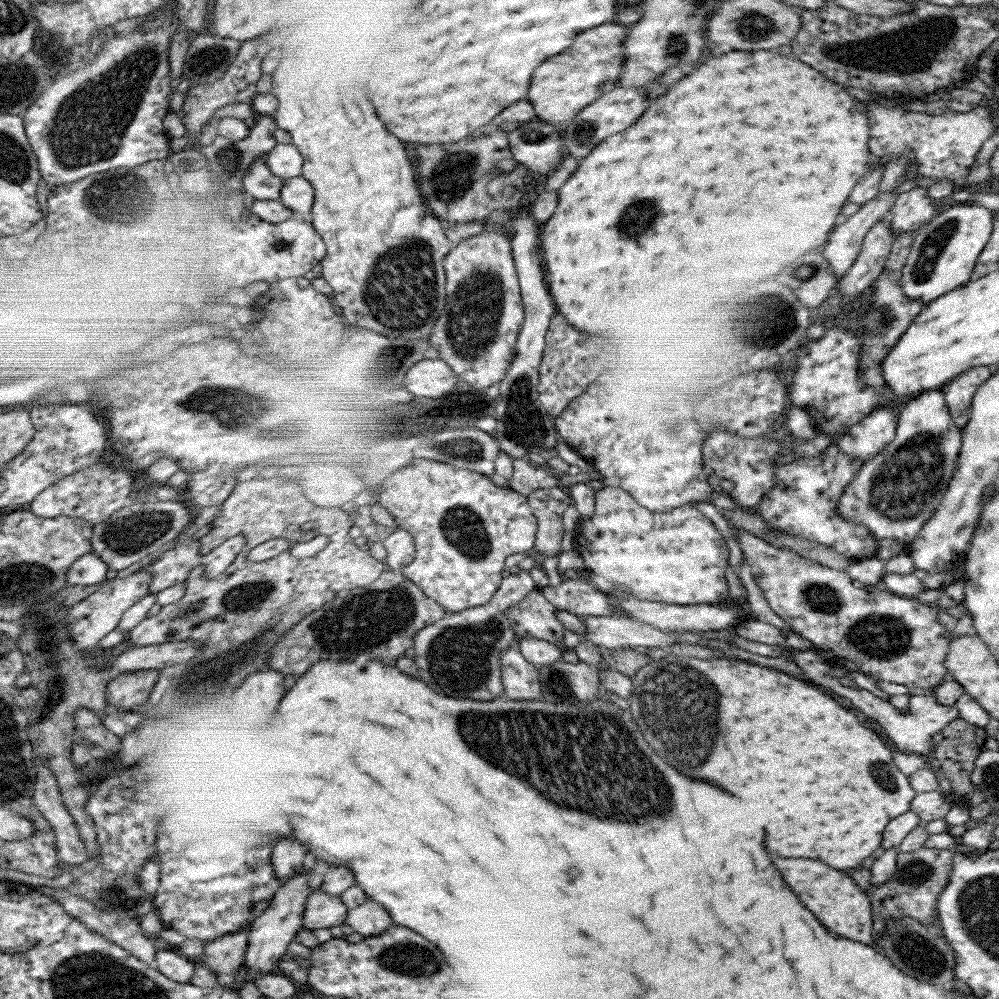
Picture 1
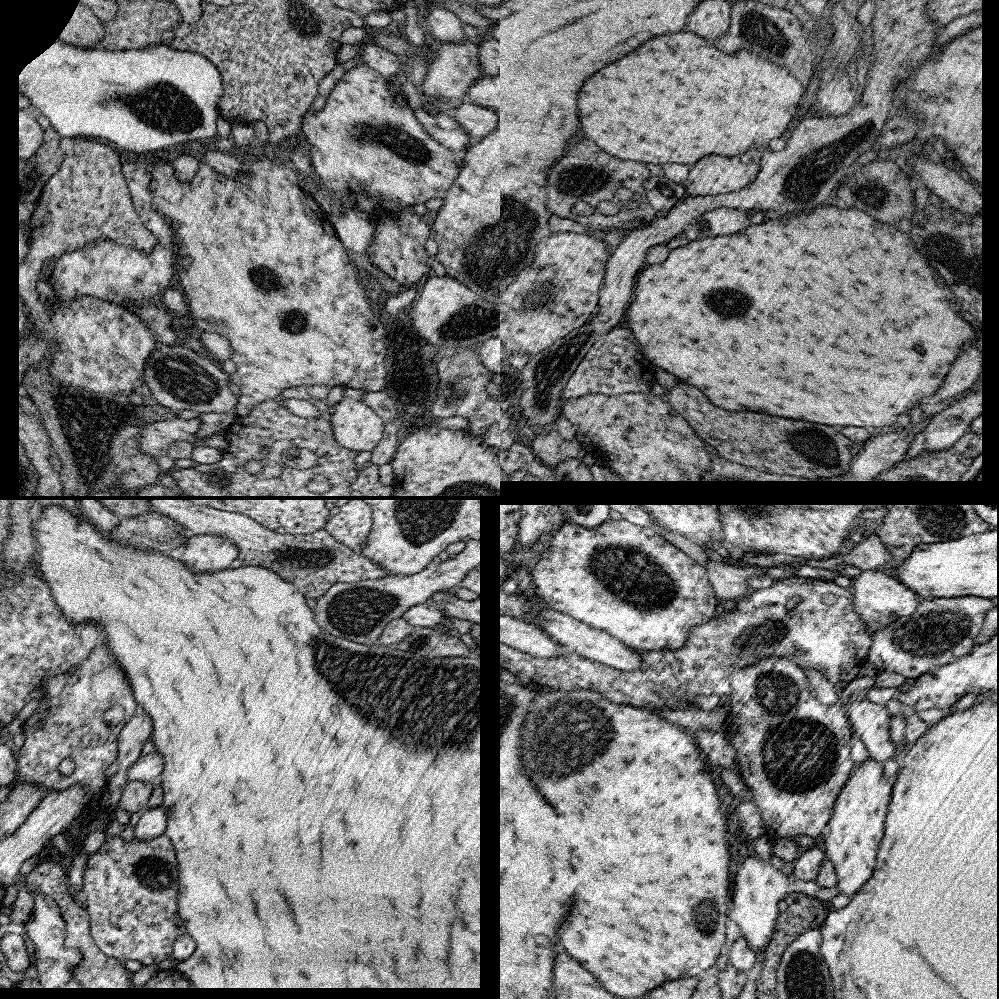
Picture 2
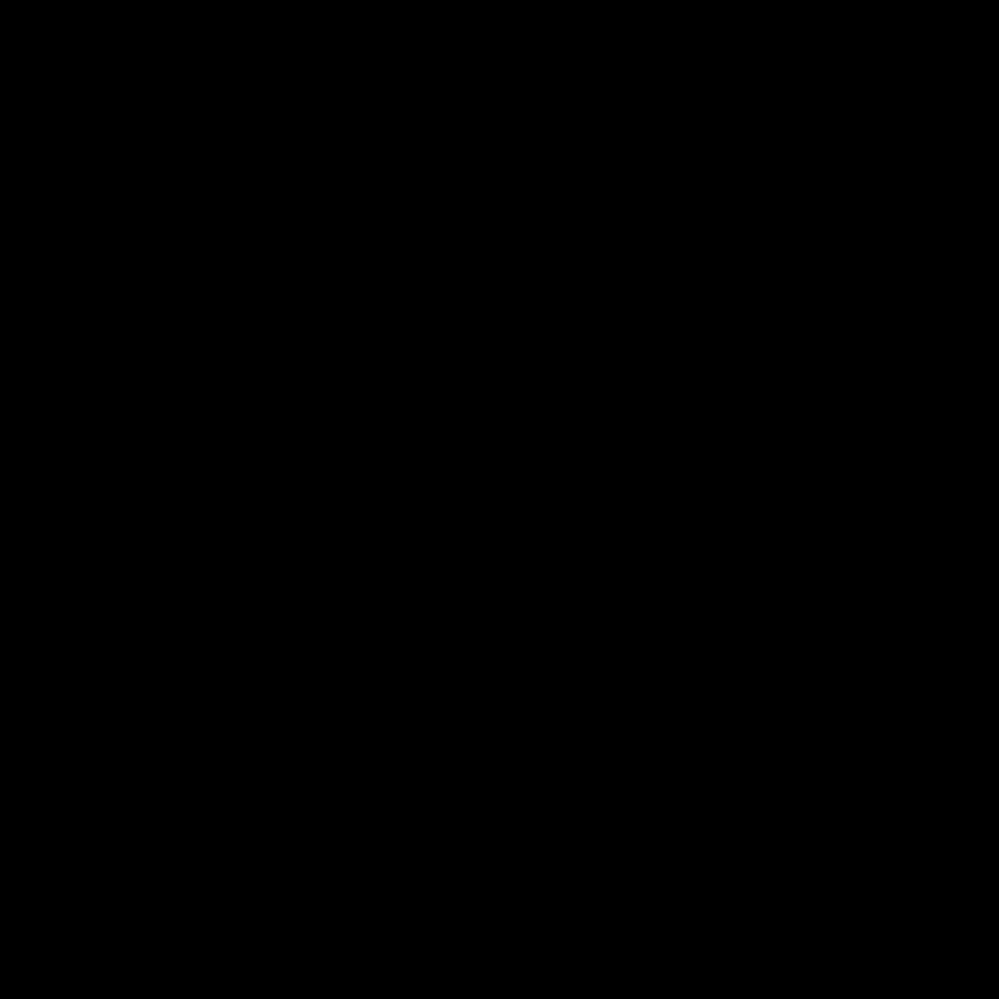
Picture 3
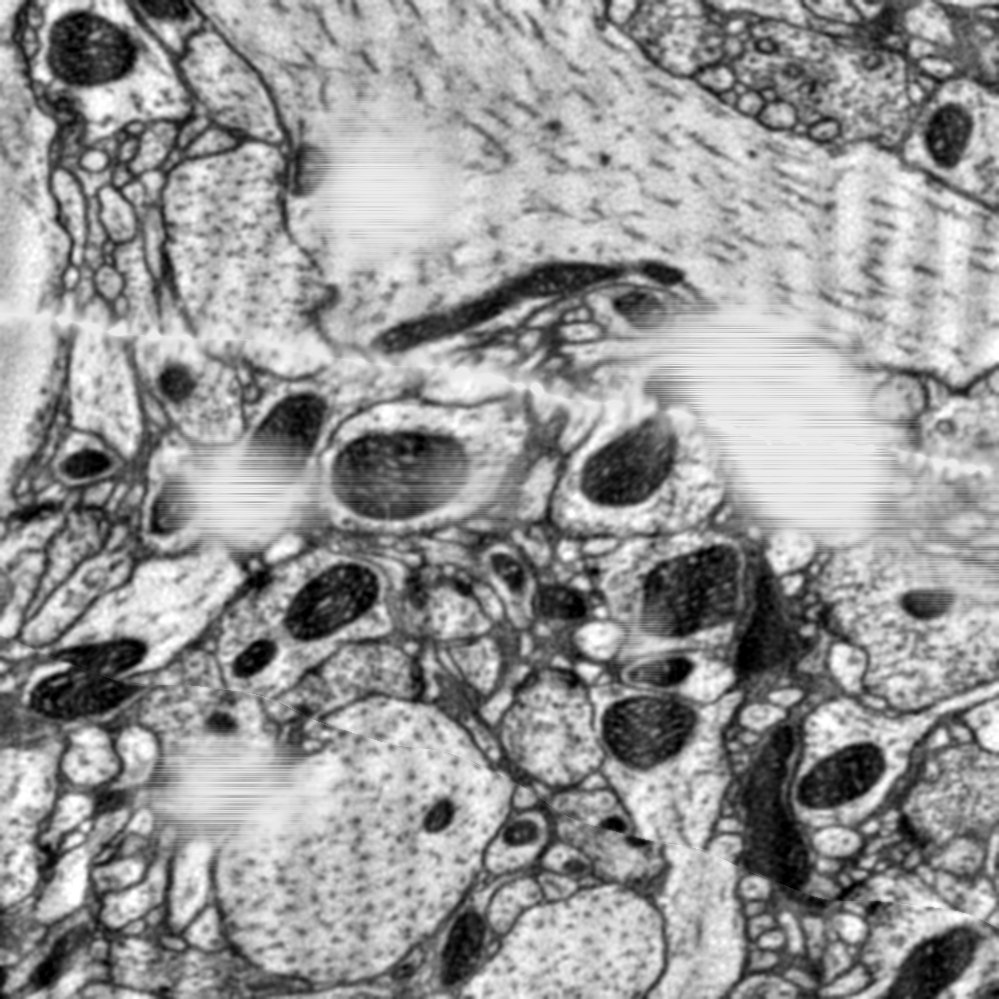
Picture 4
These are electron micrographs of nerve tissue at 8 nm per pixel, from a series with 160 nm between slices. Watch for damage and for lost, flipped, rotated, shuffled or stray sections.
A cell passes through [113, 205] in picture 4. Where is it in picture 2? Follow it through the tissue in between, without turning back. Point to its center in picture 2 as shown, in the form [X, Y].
[758, 889]

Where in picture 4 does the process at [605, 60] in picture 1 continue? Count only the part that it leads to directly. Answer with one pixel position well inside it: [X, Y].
[508, 902]

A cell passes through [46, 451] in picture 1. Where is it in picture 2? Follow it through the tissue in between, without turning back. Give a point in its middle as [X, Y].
[124, 278]

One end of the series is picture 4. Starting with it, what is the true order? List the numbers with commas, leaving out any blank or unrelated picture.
4, 2, 1

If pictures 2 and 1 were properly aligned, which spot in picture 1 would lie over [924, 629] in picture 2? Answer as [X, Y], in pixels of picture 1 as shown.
[909, 467]

